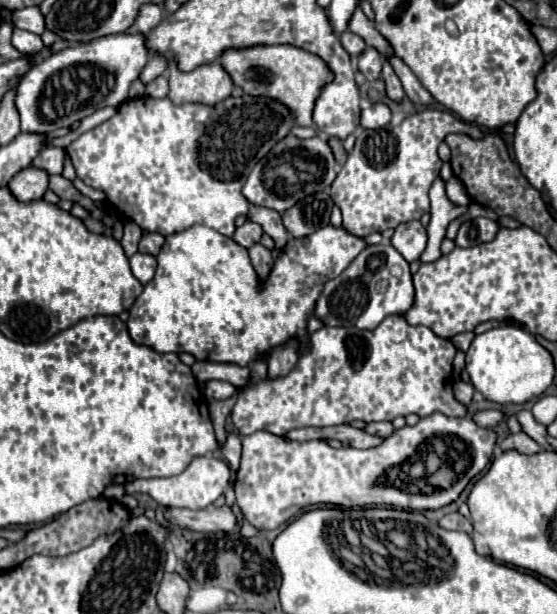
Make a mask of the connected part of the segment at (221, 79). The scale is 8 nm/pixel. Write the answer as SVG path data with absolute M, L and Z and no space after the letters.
M173 62L169 64L169 98L173 104L201 102L215 106L231 96L233 80L219 62L197 66L191 72L179 70Z

